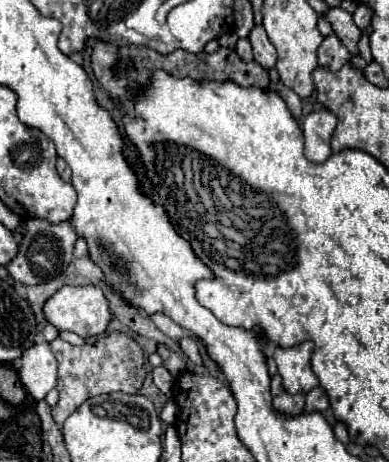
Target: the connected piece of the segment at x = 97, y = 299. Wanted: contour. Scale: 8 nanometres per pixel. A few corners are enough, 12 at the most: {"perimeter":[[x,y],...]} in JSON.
{"perimeter":[[64,285],[44,305],[58,331],[94,337],[112,321],[96,285]]}

